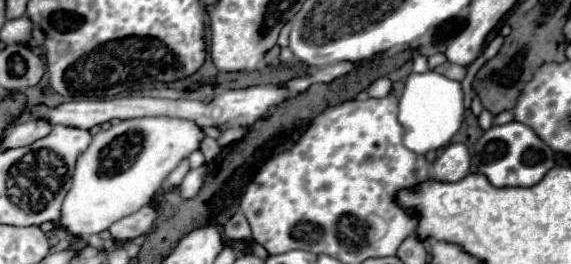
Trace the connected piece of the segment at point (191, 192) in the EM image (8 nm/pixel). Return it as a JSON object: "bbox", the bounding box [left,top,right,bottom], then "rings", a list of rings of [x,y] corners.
{"bbox":[181,163,207,199],"rings":[[[203,163],[197,169],[191,169],[181,183],[181,197],[183,199],[193,199],[199,193],[199,189],[203,187],[205,177],[207,177],[207,163]]]}

